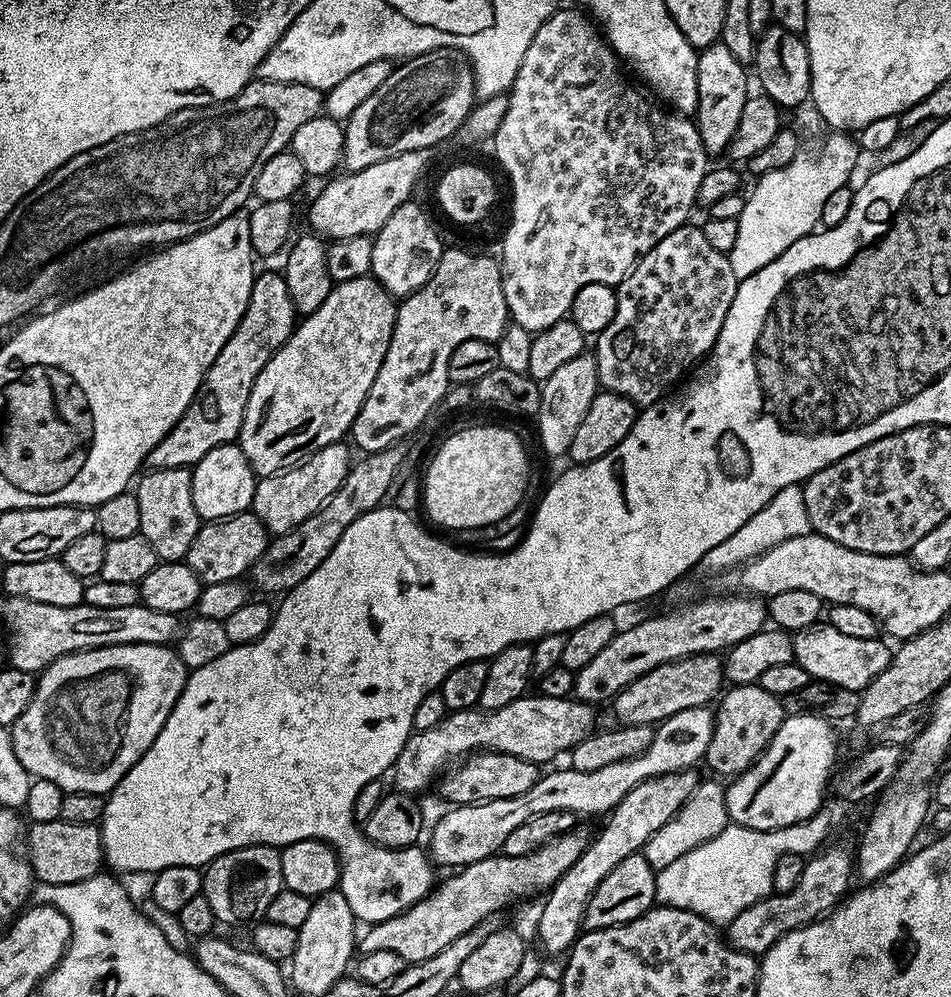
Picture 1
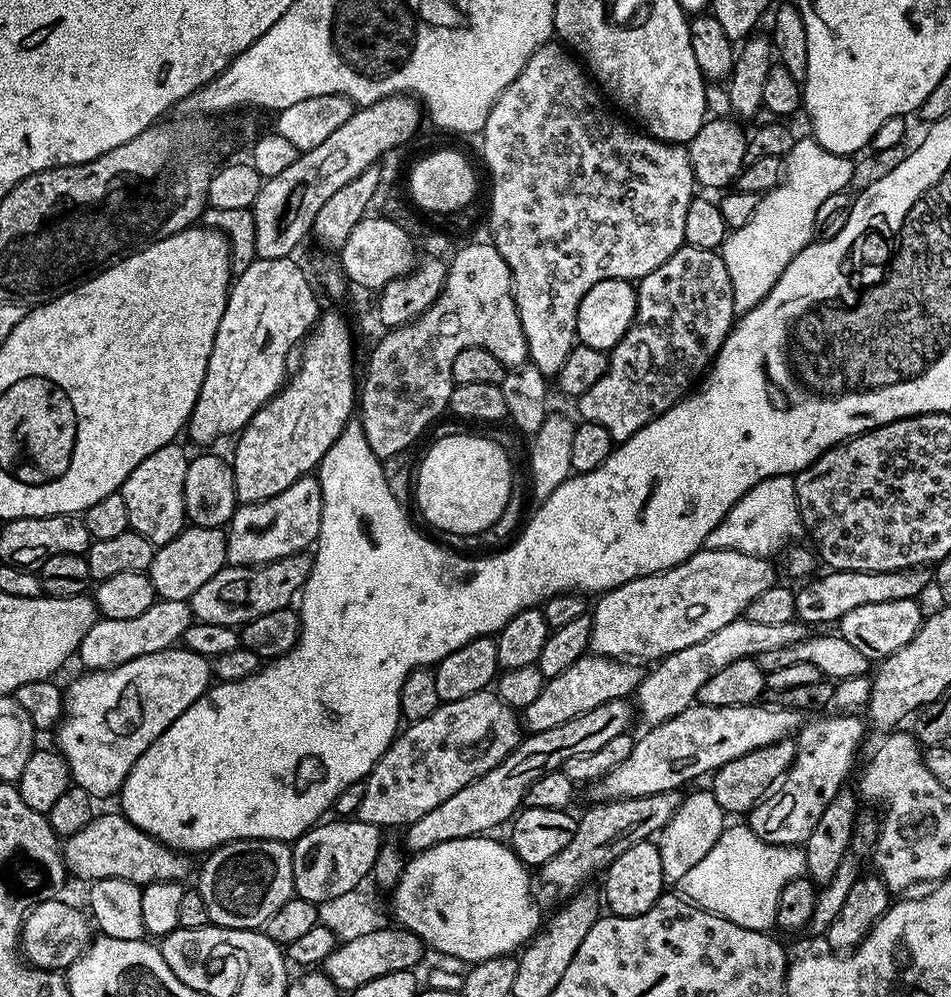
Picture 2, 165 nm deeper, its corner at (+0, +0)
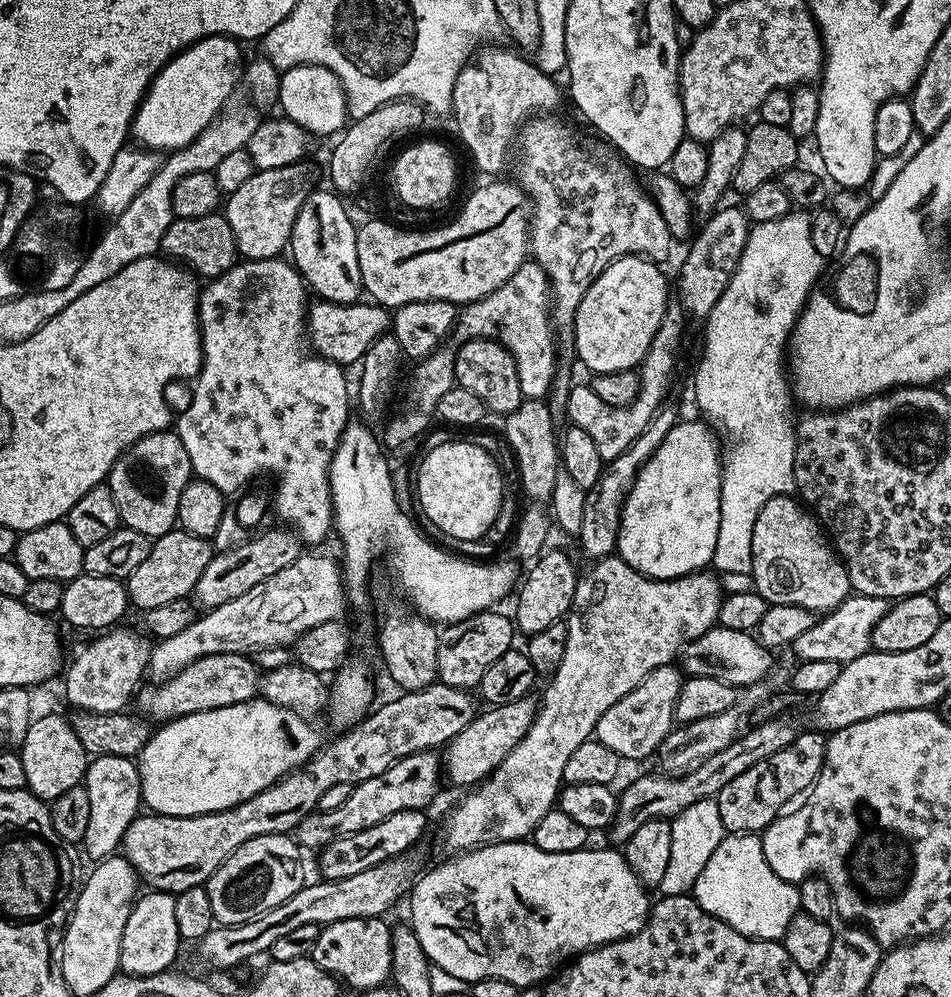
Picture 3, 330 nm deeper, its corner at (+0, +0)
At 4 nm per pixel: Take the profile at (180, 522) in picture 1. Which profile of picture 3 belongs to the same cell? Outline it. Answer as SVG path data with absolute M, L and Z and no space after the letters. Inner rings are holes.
M165 430L135 440L114 462L106 482L114 494L114 502L118 502L121 525L155 538L177 527L178 502L193 476L190 454L186 454L182 438L175 431Z

